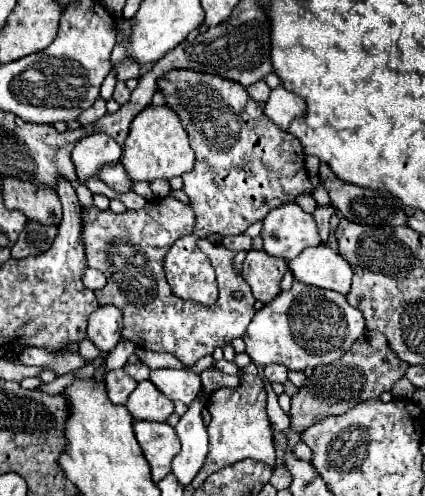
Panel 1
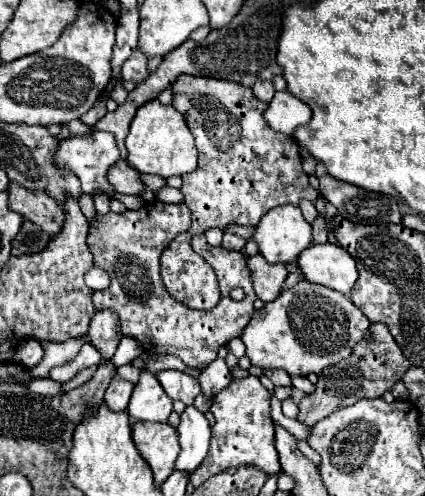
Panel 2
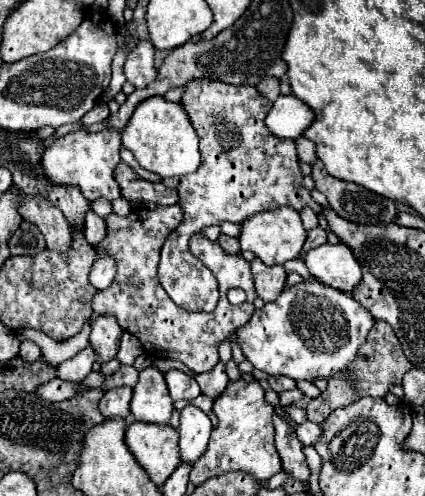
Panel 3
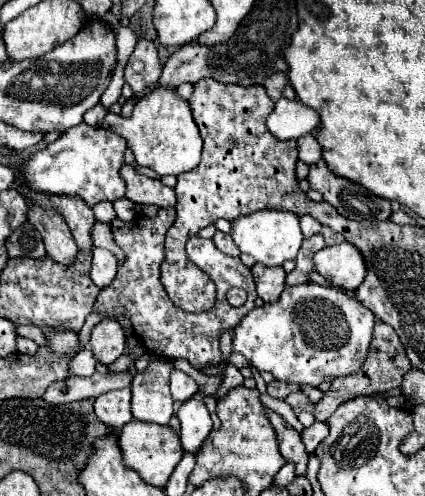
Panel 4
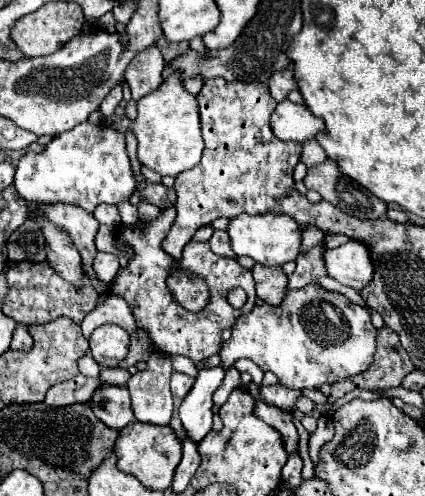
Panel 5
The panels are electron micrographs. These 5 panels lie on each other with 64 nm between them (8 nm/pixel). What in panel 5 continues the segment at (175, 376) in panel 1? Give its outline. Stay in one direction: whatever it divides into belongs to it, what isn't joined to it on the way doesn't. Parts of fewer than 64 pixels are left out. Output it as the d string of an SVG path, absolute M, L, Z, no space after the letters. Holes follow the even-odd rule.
M172 372L172 394L176 398L184 398L190 390L192 390L192 384L194 384L194 378L186 376L186 374L180 374L180 372Z

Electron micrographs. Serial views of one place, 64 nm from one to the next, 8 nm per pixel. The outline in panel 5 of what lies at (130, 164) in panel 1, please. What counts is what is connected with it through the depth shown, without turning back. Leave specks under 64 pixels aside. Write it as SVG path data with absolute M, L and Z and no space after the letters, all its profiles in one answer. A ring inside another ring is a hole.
M180 76L162 82L154 92L138 100L138 114L134 120L112 114L106 124L116 132L132 132L138 140L138 160L142 166L152 168L160 176L178 176L184 170L194 168L202 158L202 134L196 96L190 96Z

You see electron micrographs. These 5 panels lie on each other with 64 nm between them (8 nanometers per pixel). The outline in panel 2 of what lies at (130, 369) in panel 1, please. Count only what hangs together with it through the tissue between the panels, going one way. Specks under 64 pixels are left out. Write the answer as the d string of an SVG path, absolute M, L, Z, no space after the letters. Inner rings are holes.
M126 364L126 366L120 366L116 372L118 372L118 376L124 376L126 380L130 380L130 382L134 382L134 384L136 384L136 382L138 382L138 378L140 378L140 374L142 374L144 370L134 368L132 364Z

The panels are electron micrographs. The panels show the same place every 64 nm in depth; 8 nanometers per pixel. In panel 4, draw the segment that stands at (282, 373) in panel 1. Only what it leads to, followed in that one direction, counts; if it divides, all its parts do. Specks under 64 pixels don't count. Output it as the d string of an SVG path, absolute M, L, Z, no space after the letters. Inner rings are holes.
M272 380L268 384L268 394L274 398L280 398L280 400L284 400L284 396L298 392L298 390L300 390L298 384L290 384L290 382L282 382L282 380Z

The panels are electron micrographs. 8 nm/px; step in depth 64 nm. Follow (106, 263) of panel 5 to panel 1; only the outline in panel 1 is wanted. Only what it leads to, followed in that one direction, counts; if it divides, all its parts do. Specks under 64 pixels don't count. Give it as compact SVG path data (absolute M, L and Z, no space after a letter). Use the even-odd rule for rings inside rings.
M86 268L86 270L84 270L84 276L82 276L82 282L84 282L84 286L86 286L88 290L100 290L100 288L104 288L106 278L104 278L104 274L102 274L100 270Z

